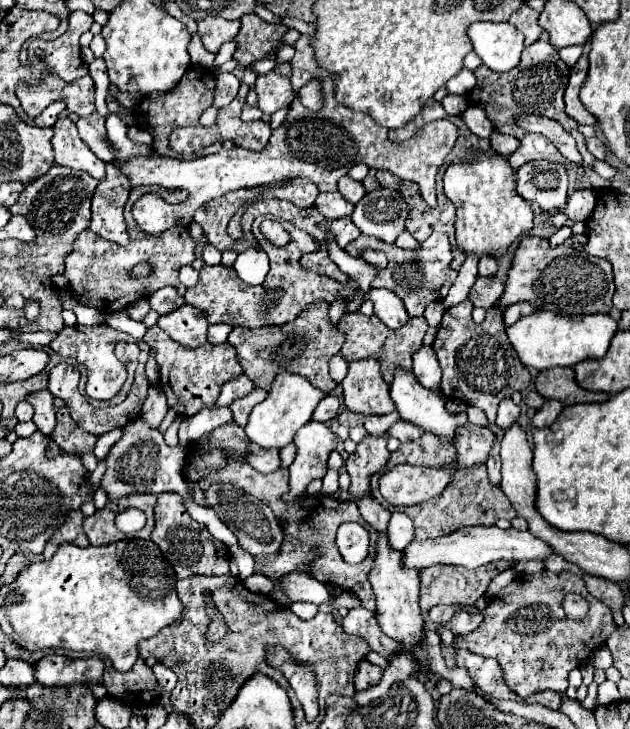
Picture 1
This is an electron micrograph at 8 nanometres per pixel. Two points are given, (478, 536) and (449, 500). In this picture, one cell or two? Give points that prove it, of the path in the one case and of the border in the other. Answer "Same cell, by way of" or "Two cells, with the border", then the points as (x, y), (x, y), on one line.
Two cells, with the border (414, 540), (425, 541), (445, 537), (458, 529), (469, 526), (495, 525)

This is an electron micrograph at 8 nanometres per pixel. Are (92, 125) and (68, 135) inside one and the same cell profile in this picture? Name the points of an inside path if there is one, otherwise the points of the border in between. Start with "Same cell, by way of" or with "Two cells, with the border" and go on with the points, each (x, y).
Two cells, with the border (75, 123), (82, 141), (88, 145), (96, 157), (99, 157), (107, 164)

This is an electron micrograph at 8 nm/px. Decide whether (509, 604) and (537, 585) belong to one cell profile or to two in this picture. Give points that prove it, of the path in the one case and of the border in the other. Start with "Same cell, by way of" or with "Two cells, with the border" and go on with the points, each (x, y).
Same cell, by way of (525, 603)

